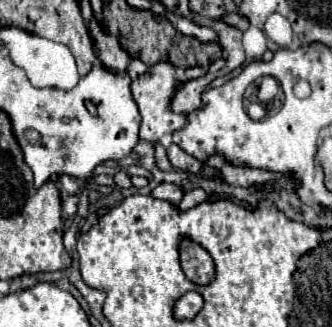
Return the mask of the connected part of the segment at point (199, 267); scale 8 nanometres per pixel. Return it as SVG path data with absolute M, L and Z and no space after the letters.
M186 237L180 241L180 265L184 275L196 285L206 285L214 279L214 261L210 253Z

